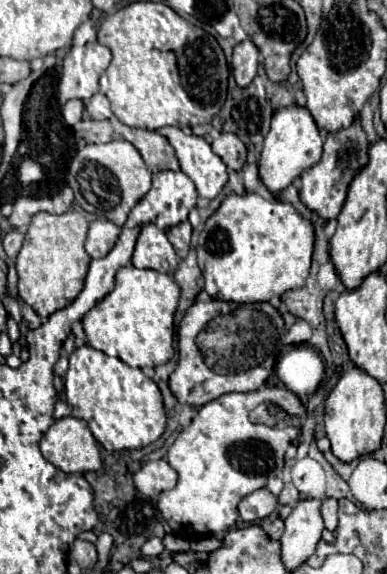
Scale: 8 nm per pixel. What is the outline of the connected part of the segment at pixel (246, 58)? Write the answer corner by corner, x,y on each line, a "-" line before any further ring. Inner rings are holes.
244,40
234,48
232,54
232,74
238,82
238,86
248,86
252,78
256,76
258,68
258,48
252,40

